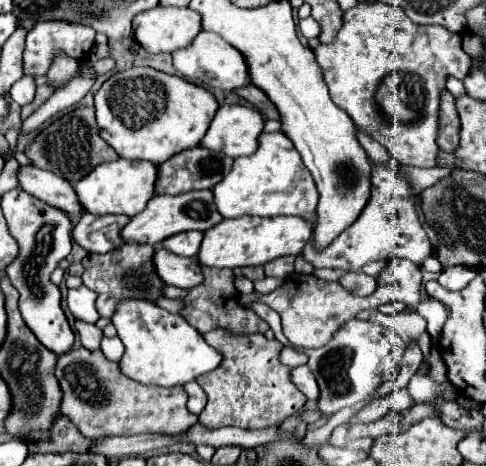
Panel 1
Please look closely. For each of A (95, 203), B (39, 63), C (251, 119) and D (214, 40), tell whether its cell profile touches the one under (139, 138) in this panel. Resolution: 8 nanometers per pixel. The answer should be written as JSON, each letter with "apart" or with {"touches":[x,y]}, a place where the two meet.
{"A":{"touches":[138,159]},"B":"apart","C":{"touches":[210,123]},"D":{"touches":[194,81]}}

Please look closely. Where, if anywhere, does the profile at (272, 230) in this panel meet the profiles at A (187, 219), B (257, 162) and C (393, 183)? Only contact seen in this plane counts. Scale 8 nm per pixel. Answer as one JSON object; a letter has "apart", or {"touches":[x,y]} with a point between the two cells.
{"A":{"touches":[213,226]},"B":{"touches":[267,216]},"C":{"touches":[304,246]}}

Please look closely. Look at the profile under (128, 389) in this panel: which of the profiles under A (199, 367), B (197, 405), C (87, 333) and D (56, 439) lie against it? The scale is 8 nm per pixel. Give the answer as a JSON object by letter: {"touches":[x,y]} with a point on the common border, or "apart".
{"A":{"touches":[144,384]},"B":{"touches":[188,407]},"C":{"touches":[88,349]},"D":{"touches":[77,427]}}

